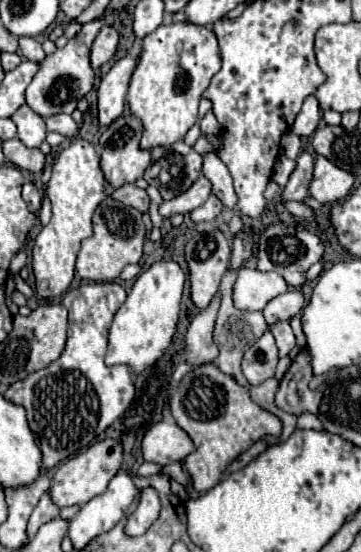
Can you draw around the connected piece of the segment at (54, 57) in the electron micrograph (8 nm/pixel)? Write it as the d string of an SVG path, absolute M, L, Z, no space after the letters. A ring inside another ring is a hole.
M101 19L89 21L81 27L81 31L69 39L69 43L63 49L57 49L55 53L47 55L41 63L39 63L39 71L35 73L31 85L25 91L25 103L43 119L59 115L59 113L67 113L71 115L77 109L77 103L81 97L85 97L95 83L95 73L91 69L89 63L89 51L93 45L93 39L97 37L101 29Z

